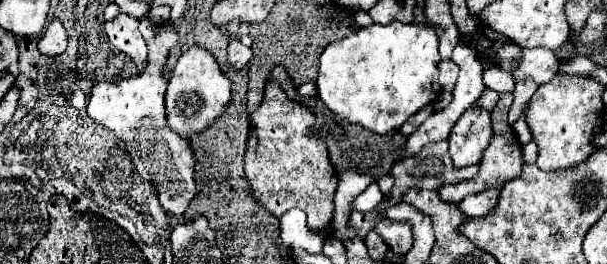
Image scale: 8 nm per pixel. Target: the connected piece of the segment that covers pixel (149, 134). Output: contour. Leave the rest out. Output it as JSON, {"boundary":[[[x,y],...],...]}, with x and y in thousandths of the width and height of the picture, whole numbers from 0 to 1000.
{"boundary":[[[269,87],[269,110],[255,148],[242,163],[245,223],[242,261],[232,284],[219,284],[199,307],[168,307],[153,330],[147,371],[147,443],[163,443],[163,473],[199,549],[213,557],[213,595],[232,663],[232,678],[245,686],[262,723],[265,777],[285,814],[298,822],[311,784],[315,754],[323,739],[320,686],[320,580],[311,557],[311,527],[305,511],[292,511],[278,489],[272,451],[272,337],[275,337],[275,277],[272,239],[278,193],[292,170],[295,125],[285,87]]]}

